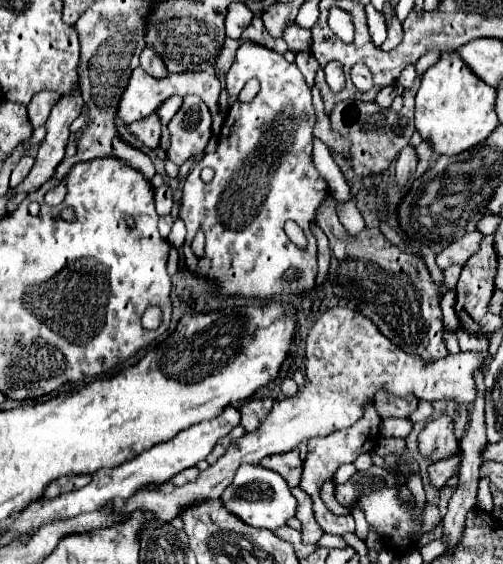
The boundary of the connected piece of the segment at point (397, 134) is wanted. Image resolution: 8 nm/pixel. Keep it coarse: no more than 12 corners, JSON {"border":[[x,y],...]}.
{"border":[[415,93],[403,109],[339,101],[331,127],[347,135],[355,175],[389,169],[415,131]]}

